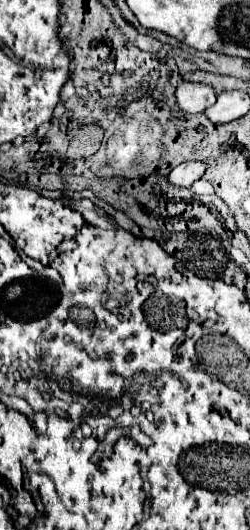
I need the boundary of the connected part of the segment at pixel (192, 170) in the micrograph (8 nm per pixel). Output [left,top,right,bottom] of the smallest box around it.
[168,161,206,189]

